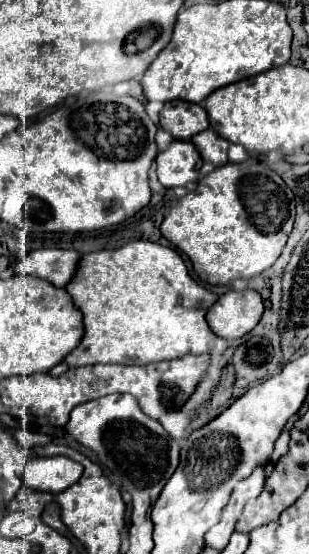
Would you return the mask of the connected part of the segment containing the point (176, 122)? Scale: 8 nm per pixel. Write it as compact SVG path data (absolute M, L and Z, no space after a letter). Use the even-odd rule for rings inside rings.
M169 101L159 113L159 127L171 133L175 139L187 141L193 135L209 127L209 117L205 109L197 103L187 101Z

